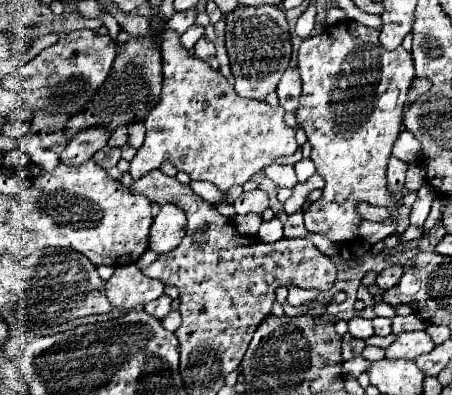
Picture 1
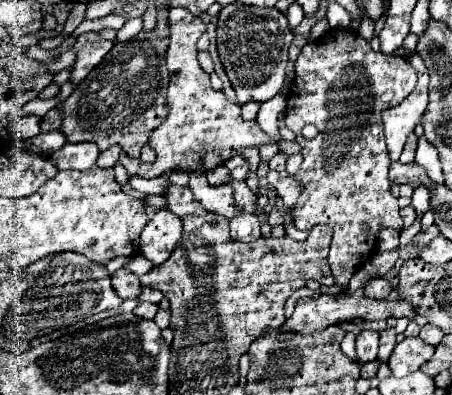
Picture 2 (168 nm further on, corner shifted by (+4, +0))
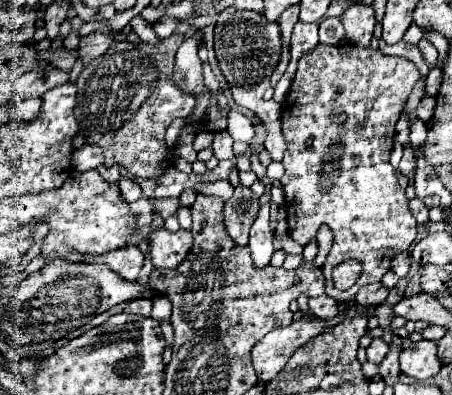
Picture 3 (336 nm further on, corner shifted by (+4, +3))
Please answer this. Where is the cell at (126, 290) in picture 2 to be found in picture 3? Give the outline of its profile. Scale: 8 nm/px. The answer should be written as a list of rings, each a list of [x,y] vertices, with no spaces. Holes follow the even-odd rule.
[[[124,246],[102,256],[88,256],[88,262],[104,262],[118,276],[124,276],[126,280],[136,280],[144,262],[144,254],[138,250],[138,246]]]

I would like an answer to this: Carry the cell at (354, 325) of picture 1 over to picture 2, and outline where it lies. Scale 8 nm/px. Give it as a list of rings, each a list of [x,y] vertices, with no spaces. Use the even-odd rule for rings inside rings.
[[[362,331],[356,339],[356,353],[360,357],[360,363],[376,361],[378,355],[378,333],[374,331]]]

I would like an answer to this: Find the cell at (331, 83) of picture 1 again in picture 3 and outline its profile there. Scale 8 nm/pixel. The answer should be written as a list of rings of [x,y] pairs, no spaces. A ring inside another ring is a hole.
[[[352,42],[338,46],[318,44],[312,52],[306,52],[298,60],[298,70],[286,100],[282,102],[282,128],[288,150],[284,154],[284,176],[280,178],[286,194],[288,210],[288,234],[300,246],[308,244],[322,224],[328,224],[334,232],[334,244],[322,266],[326,278],[326,294],[338,302],[352,302],[356,292],[372,282],[380,282],[382,274],[390,268],[390,260],[396,252],[408,250],[416,236],[418,222],[408,210],[408,198],[398,186],[396,170],[390,164],[394,124],[400,118],[406,98],[420,80],[420,72],[414,62],[400,56],[386,56],[374,48],[360,48]],[[346,260],[358,260],[362,272],[356,284],[344,292],[336,292],[332,272]]]

